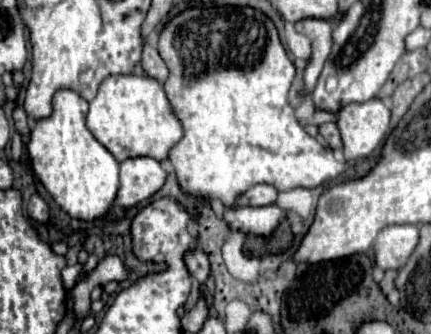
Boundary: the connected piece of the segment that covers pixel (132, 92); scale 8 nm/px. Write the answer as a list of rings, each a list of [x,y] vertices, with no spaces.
[[[110,75],[102,81],[98,95],[90,101],[88,129],[118,159],[148,155],[158,161],[168,159],[168,151],[180,141],[182,125],[174,117],[164,93],[164,85],[148,75]]]

